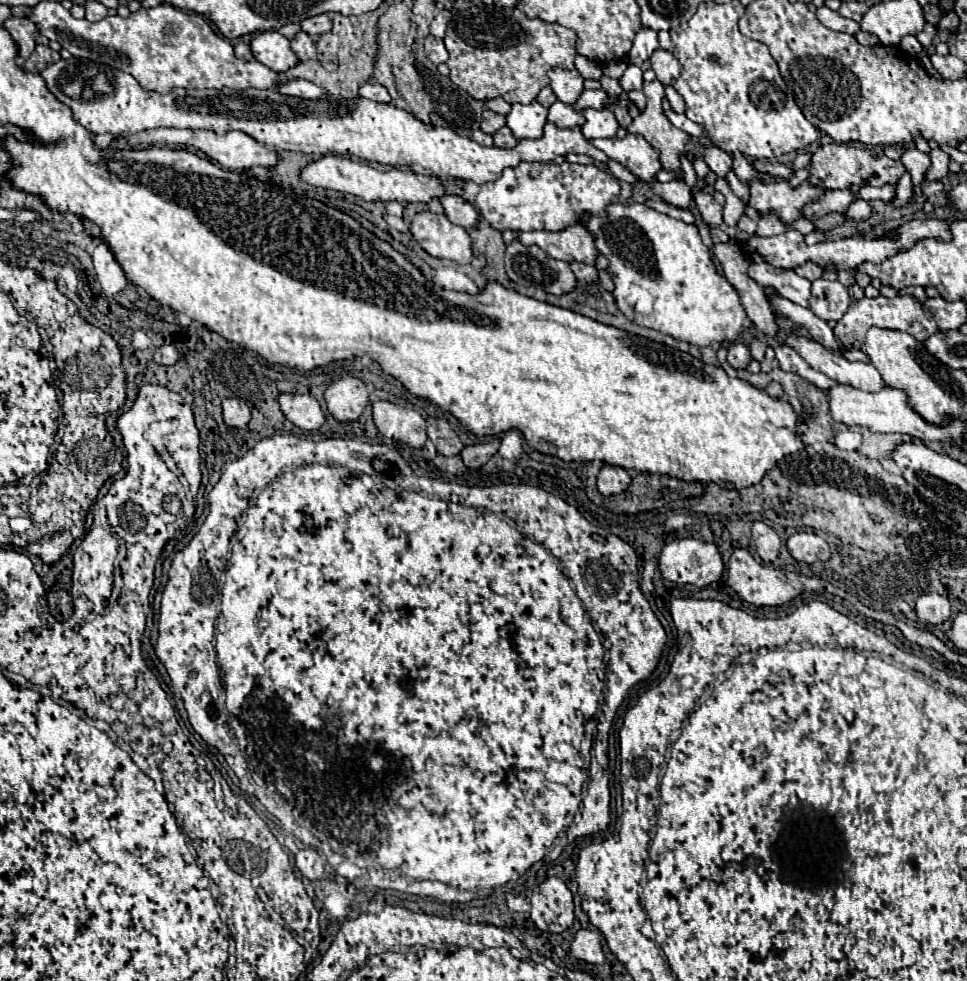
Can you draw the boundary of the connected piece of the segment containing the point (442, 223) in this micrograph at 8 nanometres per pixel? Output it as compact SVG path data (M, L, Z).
M419 212L411 222L411 232L421 248L431 256L447 258L457 264L471 262L473 250L467 230L449 222L447 216Z

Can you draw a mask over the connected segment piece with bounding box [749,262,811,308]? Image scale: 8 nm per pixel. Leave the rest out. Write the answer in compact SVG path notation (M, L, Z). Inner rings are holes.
M761 262L761 264L749 266L749 276L765 288L775 288L787 300L805 308L809 306L811 282L807 278L799 278L793 270L775 268L767 262Z

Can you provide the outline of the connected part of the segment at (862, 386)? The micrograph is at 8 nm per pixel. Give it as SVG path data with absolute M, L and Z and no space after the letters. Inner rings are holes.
M789 336L785 338L785 344L789 344L795 352L801 354L801 358L813 368L835 380L843 386L853 386L865 392L877 392L885 386L881 374L873 364L863 362L849 362L843 356L835 356L827 352L819 342L807 340L803 336Z

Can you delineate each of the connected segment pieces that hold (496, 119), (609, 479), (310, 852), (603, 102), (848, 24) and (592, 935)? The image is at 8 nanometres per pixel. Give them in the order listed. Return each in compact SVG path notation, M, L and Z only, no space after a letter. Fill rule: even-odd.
M489 110L483 112L481 130L483 130L485 134L493 134L493 132L497 132L497 128L503 128L503 126L505 126L505 116L495 114L495 112L489 112Z
M605 464L597 476L597 490L603 496L613 496L613 494L621 494L627 486L631 484L631 476L627 470L617 468L617 466L609 466Z
M313 848L299 850L295 854L295 864L305 878L309 878L309 880L323 878L323 858L319 856L317 850L313 850Z
M583 90L583 94L579 96L577 104L573 106L575 110L585 110L585 108L605 108L609 106L611 100L603 90Z
M821 6L817 8L817 18L821 24L825 24L827 28L831 30L837 30L837 32L847 32L847 34L857 34L859 32L859 24L855 20L849 20L849 18L843 18L839 16L837 12L829 10L827 6Z
M579 930L573 938L571 954L589 964L603 964L605 954L601 948L601 934L595 930Z

